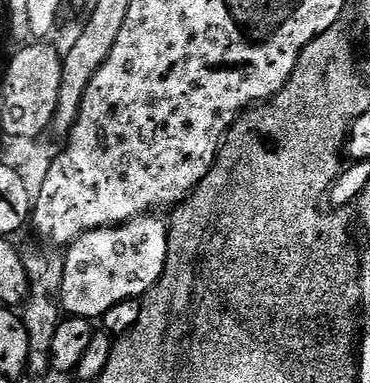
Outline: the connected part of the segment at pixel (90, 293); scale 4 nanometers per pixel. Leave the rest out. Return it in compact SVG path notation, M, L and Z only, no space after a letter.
M142 216L120 226L88 230L69 243L65 255L65 272L61 274L60 305L72 317L100 319L109 308L121 301L142 299L163 276L167 264L169 228L161 216Z

